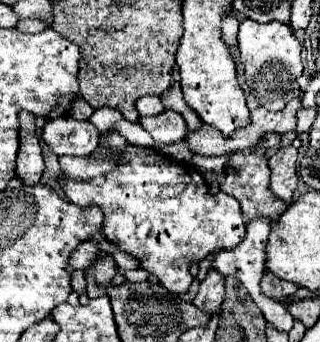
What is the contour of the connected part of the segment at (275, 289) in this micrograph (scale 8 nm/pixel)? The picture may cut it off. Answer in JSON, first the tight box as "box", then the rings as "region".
{"box":[260,271,298,301],"region":[[[268,271],[264,273],[260,285],[262,285],[262,293],[264,293],[266,297],[276,299],[276,301],[286,301],[286,297],[292,295],[292,293],[296,293],[296,289],[298,289],[294,283],[286,283],[284,279],[276,279],[276,277],[270,275]]]}

